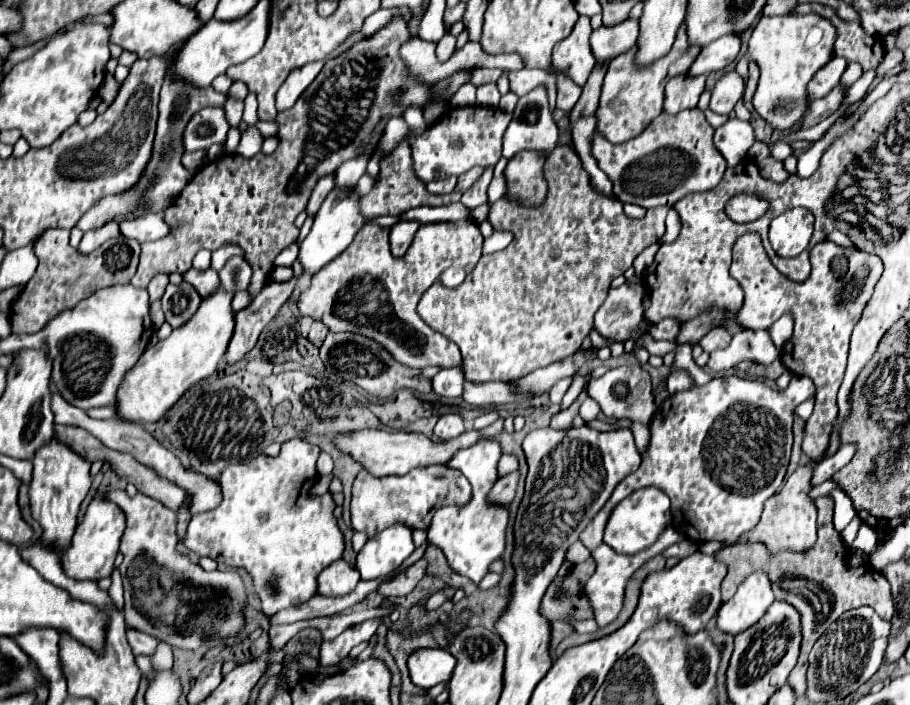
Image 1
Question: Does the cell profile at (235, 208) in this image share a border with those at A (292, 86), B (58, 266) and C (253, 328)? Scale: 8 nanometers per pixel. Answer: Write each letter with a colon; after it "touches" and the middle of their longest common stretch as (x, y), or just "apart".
A: touches (304, 89)
B: touches (137, 264)
C: touches (262, 289)

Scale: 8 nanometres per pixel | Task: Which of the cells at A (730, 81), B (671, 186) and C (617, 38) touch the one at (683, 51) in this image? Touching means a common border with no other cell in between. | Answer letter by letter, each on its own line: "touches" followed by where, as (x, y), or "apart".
A: apart
B: touches (627, 140)
C: touches (620, 55)

